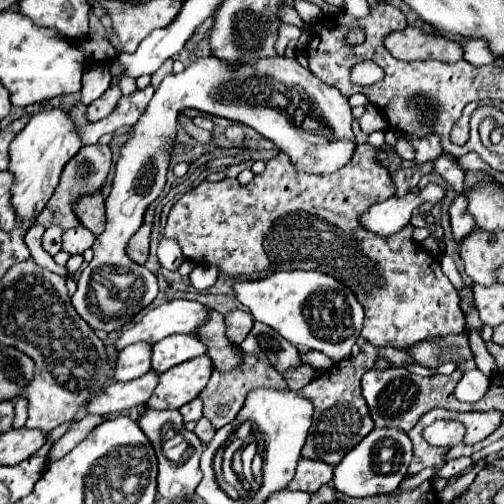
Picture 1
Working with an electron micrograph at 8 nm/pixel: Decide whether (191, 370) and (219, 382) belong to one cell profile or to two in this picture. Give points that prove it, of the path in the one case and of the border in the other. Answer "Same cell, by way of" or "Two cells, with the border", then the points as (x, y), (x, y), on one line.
Two cells, with the border (199, 398), (200, 393), (208, 384), (208, 381), (210, 380), (210, 377), (212, 376), (213, 370), (215, 368)

